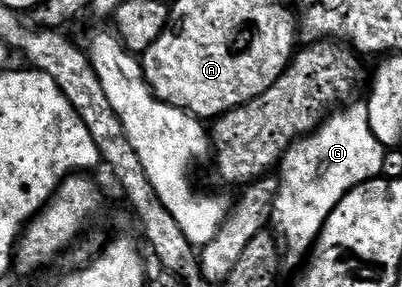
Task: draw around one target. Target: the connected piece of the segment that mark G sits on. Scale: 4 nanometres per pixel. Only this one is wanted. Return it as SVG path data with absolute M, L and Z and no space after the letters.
M348 104L332 112L314 133L296 141L283 157L283 173L279 177L279 194L275 197L273 225L281 238L286 260L288 257L291 261L302 262L314 249L319 232L325 227L331 212L345 199L345 195L349 195L349 191L353 191L361 183L372 181L382 174L385 148L373 133L366 104L355 104Z

